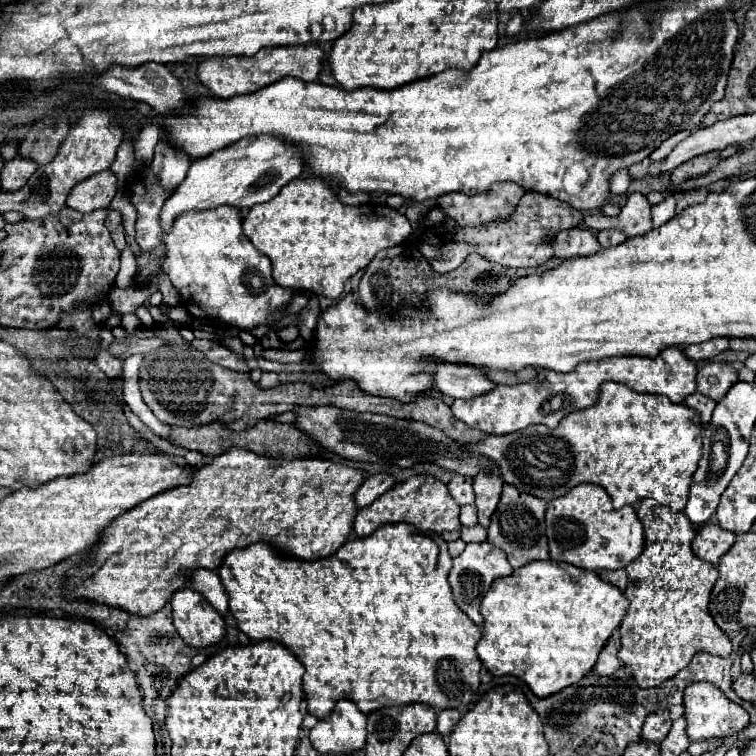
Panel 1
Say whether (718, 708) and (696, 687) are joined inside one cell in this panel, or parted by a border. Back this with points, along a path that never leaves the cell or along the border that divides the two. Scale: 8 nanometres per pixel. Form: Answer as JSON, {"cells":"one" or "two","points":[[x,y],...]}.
{"cells":"one","points":[[710,697]]}

